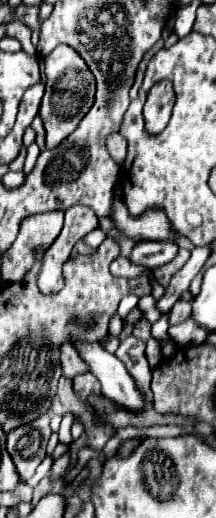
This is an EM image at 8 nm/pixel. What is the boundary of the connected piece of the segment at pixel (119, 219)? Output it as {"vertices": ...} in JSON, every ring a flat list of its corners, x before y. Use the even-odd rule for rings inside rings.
{"vertices":[[114,195,112,199,112,217,110,221,116,225,116,229,130,237,130,239,144,239,144,241,176,241,182,235,176,235,176,229,172,227,172,223,168,223,168,217,164,215,164,211,156,211,156,209,148,209,138,217,128,215,128,207,124,205,124,201]]}

